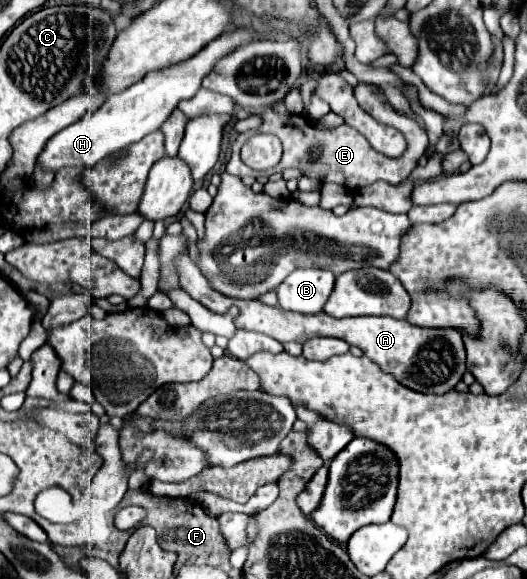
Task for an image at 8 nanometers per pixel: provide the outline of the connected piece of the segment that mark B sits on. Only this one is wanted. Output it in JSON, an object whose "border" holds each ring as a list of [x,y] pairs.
{"border":[[[297,268],[277,288],[279,304],[285,310],[301,314],[317,314],[323,310],[333,290],[333,284],[335,276],[329,274],[329,270]]]}

